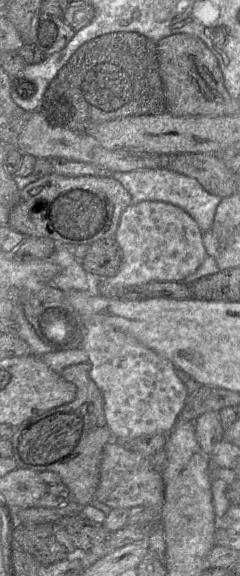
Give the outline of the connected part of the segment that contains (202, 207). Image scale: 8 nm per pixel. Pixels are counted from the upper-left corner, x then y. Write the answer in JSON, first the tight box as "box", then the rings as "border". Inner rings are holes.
{"box":[113,169,222,232],"border":[[[139,169],[130,172],[113,172],[117,180],[131,195],[132,203],[160,201],[178,206],[186,211],[197,223],[202,232],[211,230],[216,209],[222,198],[207,192],[194,178],[169,169]]]}

